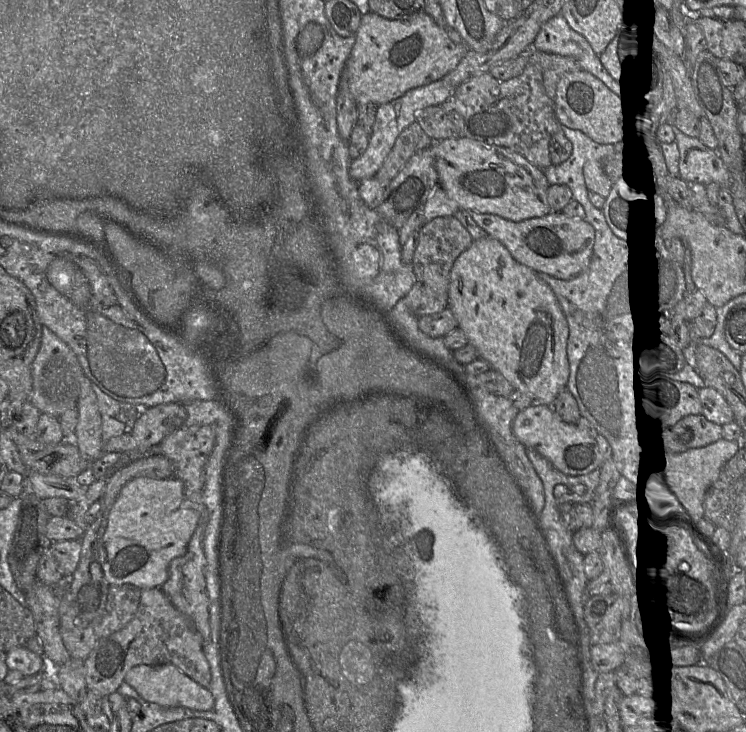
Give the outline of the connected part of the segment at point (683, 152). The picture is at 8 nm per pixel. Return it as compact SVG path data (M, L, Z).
M676 130L679 149L680 177L688 183L708 185L712 182L730 187L730 173L719 153L703 144L699 138Z

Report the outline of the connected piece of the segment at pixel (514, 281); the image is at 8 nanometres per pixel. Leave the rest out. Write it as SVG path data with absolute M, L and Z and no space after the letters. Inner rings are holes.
M489 235L474 240L471 245L457 257L450 273L448 307L455 316L458 327L465 333L468 342L477 350L478 357L487 361L493 370L500 372L512 384L515 390L525 393L532 398L535 403L543 403L551 406L559 392L566 389L570 372L567 358L567 341L569 336L567 320L549 286L539 279L537 272L517 262L500 241Z

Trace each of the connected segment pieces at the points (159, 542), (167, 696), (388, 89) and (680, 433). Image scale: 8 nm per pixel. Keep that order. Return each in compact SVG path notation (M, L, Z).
M136 477L115 499L101 538L98 556L109 585L132 584L140 589L161 587L169 576L169 564L187 551L200 515L184 506L183 482L176 477Z
M172 663L140 664L133 666L125 675L124 681L132 686L145 700L163 707L186 707L197 711L210 710L214 705L211 691L193 680L178 666Z
M370 11L361 17L355 43L342 74L356 104L373 103L378 106L401 97L410 89L442 79L457 67L468 51L463 42L454 43L425 11L399 20L386 19Z
M688 415L676 424L663 428L661 440L667 450L688 450L707 446L722 439L722 426L707 420L703 415Z

